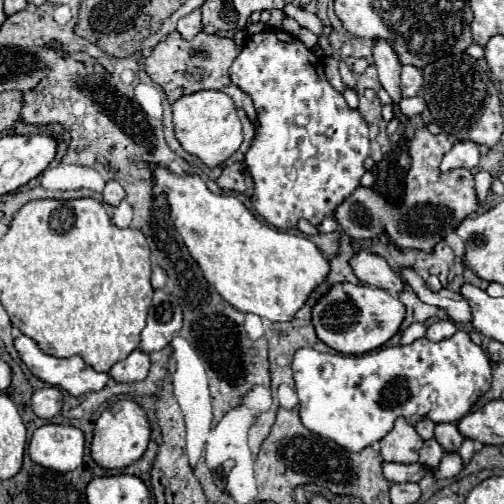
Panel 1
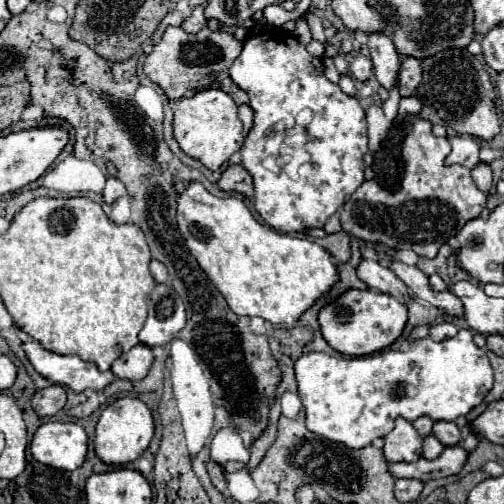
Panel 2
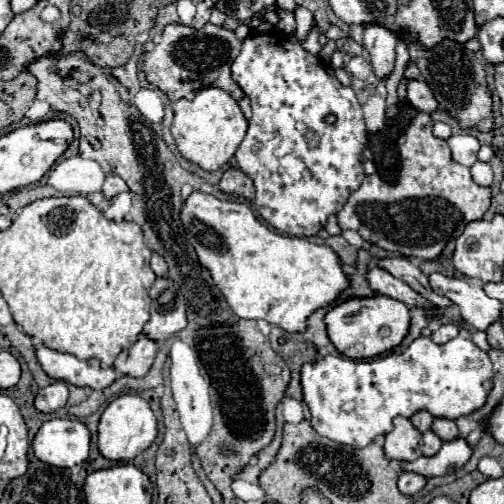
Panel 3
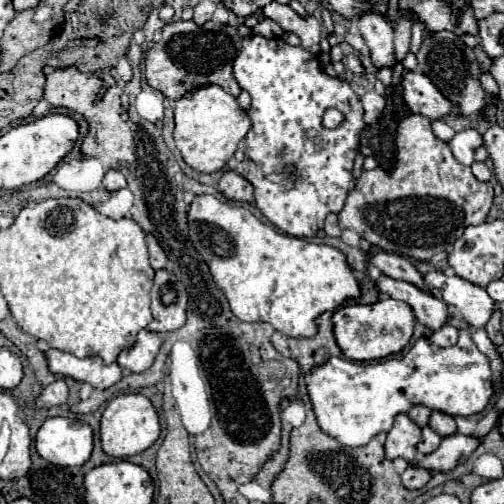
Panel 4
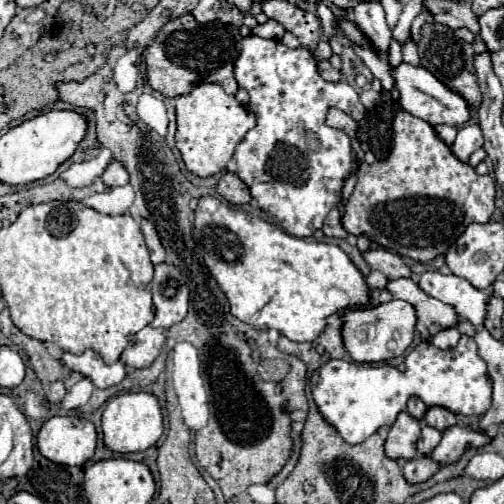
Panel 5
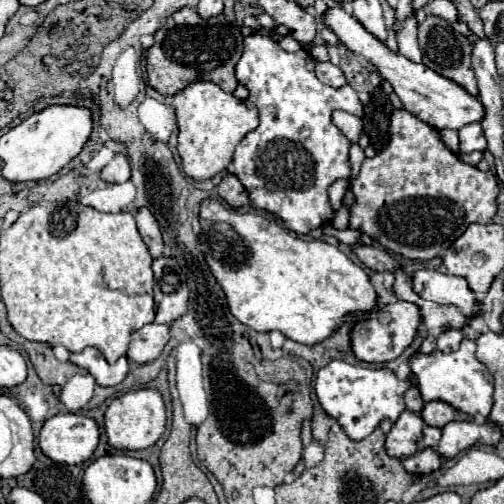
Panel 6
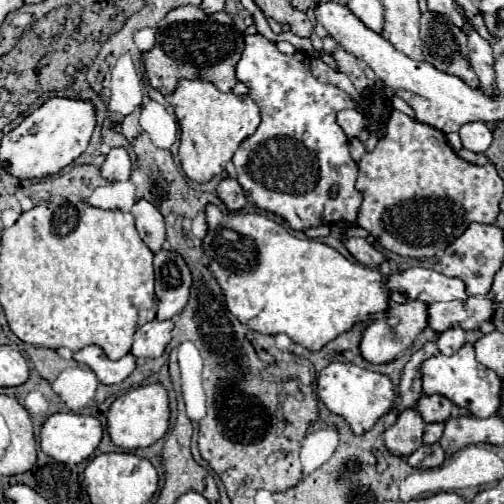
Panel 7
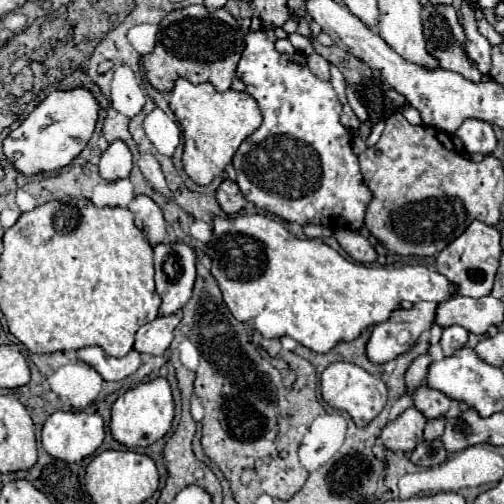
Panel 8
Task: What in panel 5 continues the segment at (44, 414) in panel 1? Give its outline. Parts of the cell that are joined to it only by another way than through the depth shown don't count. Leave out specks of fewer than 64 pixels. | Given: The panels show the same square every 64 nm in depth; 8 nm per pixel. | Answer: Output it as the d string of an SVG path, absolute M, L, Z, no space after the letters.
M52 382L48 392L46 392L46 402L54 402L54 404L60 404L64 400L64 394L66 394L66 388L64 388L64 382Z

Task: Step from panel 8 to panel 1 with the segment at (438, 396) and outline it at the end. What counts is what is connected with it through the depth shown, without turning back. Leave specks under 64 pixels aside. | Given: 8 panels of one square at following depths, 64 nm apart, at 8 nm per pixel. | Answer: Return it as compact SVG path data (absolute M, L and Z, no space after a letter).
M436 424L434 438L444 448L444 452L458 452L458 448L460 448L460 444L464 440L454 424Z

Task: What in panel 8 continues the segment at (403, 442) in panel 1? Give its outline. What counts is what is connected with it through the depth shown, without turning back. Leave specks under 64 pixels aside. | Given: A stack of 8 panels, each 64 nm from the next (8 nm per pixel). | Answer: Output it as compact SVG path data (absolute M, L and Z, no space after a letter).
M414 406L400 414L394 422L386 424L382 430L382 442L388 450L394 452L412 452L422 442L426 418Z

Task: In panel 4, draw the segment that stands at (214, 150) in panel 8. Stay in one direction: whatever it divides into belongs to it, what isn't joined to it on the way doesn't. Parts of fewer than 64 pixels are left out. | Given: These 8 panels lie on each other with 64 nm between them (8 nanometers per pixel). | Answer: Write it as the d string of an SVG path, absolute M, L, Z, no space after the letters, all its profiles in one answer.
M202 86L190 98L180 98L174 103L173 131L176 148L184 162L200 172L218 172L234 156L238 142L250 130L250 118L240 110L234 96L224 92L220 86Z

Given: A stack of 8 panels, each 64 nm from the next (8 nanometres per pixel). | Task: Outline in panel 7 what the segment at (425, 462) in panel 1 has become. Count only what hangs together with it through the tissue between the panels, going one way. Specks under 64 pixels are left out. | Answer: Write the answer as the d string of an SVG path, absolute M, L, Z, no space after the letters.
M426 424L424 428L424 444L436 444L442 436L444 424Z

